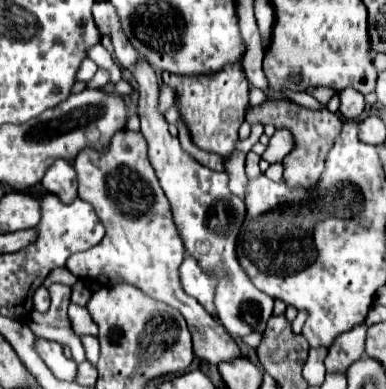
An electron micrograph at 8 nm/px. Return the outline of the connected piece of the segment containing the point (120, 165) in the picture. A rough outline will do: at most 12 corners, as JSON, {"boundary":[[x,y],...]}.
{"boundary":[[143,135],[75,159],[107,233],[67,269],[181,311],[195,353],[239,345],[179,283],[183,243]]}

